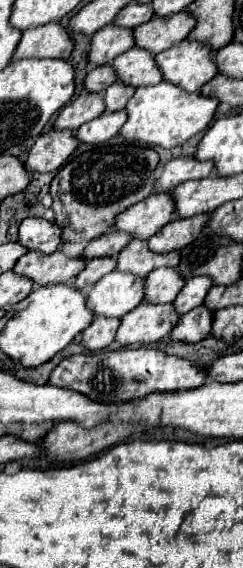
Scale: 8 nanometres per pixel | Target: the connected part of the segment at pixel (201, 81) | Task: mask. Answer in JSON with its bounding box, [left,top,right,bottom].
[156,39,218,91]

